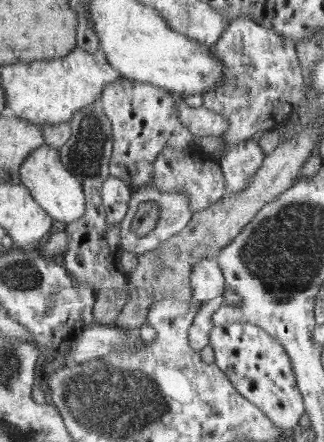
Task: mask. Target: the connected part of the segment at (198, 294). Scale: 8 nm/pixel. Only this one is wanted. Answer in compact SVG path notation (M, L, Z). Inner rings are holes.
M216 259L201 260L193 268L191 285L193 298L199 302L207 303L213 298L218 298L226 290L225 276Z

